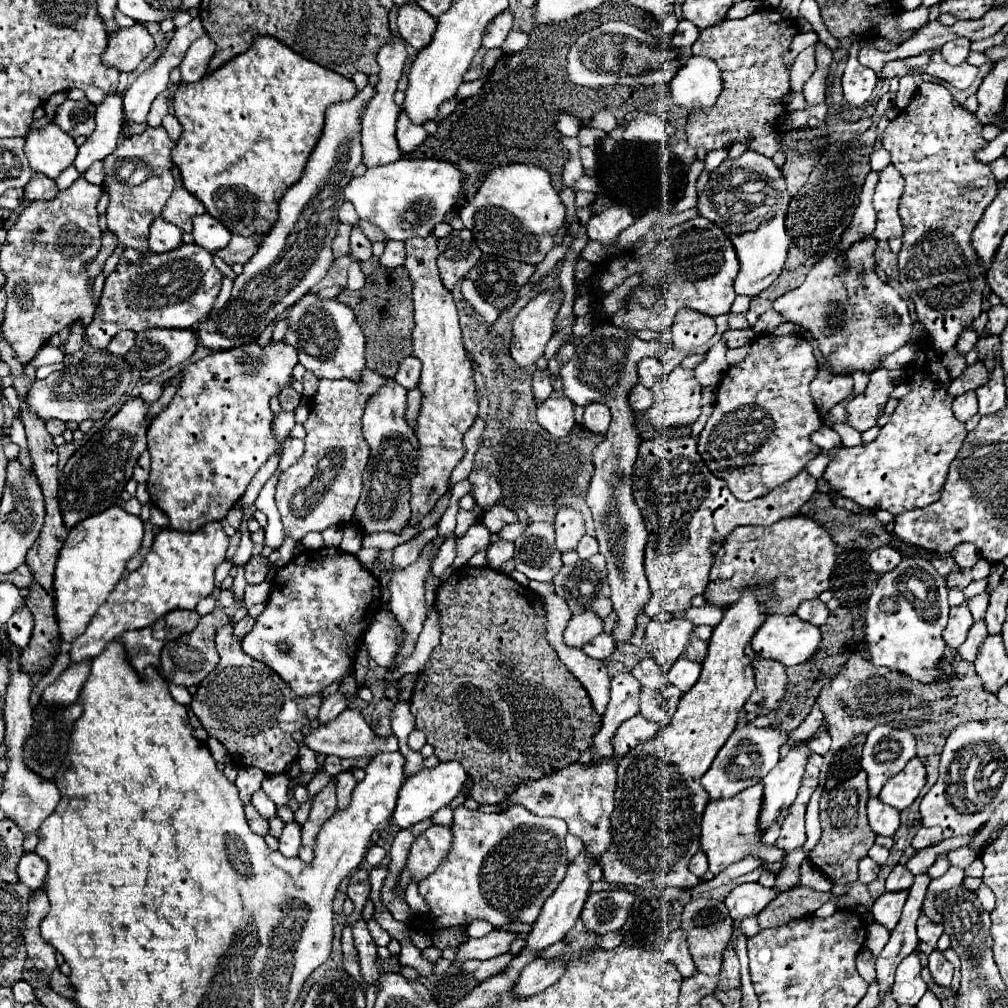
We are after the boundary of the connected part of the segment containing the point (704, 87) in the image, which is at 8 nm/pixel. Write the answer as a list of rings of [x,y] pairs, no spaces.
[[[691,57],[671,83],[673,101],[689,111],[711,109],[721,93],[721,75],[713,59]]]

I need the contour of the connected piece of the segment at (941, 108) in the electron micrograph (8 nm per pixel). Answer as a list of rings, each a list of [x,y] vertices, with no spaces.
[[[921,83],[911,103],[887,125],[883,133],[883,147],[889,151],[891,163],[905,179],[905,191],[899,201],[899,215],[903,221],[899,281],[915,301],[919,321],[927,327],[927,333],[939,353],[953,349],[967,325],[981,315],[985,275],[981,261],[971,247],[971,233],[999,189],[989,165],[983,165],[973,157],[983,143],[985,139],[981,137],[981,123],[975,119],[975,115],[965,111],[959,103],[955,105],[951,91],[937,83]]]

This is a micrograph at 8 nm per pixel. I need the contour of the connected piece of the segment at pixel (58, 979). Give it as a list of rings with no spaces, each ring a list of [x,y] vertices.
[[[55,969],[55,971],[51,973],[49,985],[51,985],[53,991],[57,991],[59,995],[63,995],[63,997],[67,997],[67,999],[73,999],[73,995],[75,995],[75,991],[73,991],[73,987],[71,987],[71,983],[69,983],[69,977],[65,977],[59,969]]]

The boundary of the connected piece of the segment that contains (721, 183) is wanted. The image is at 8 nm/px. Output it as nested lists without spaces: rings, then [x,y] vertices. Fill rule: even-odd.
[[[745,151],[735,159],[725,159],[715,171],[711,171],[705,191],[699,193],[697,197],[697,211],[701,217],[721,227],[737,251],[739,259],[739,275],[735,279],[737,295],[755,297],[779,277],[791,243],[791,237],[787,235],[785,229],[789,201],[791,197],[787,193],[781,169],[773,163],[773,159],[767,159],[757,151]],[[737,169],[743,171],[757,169],[757,181],[737,183],[739,179]]]

